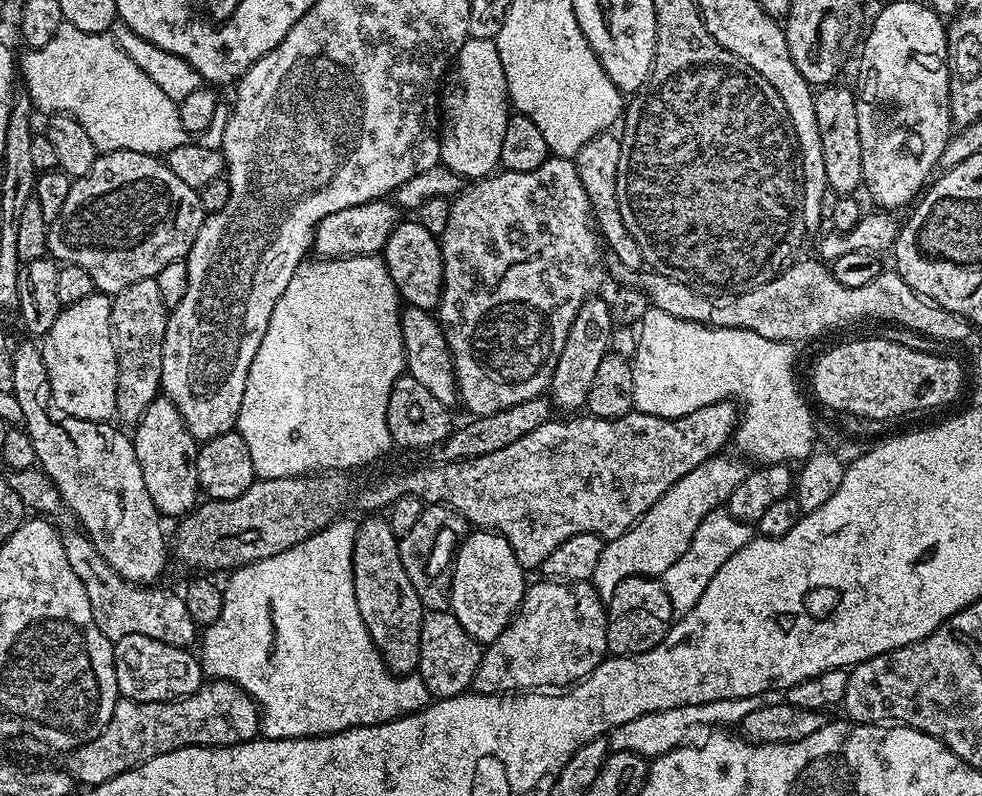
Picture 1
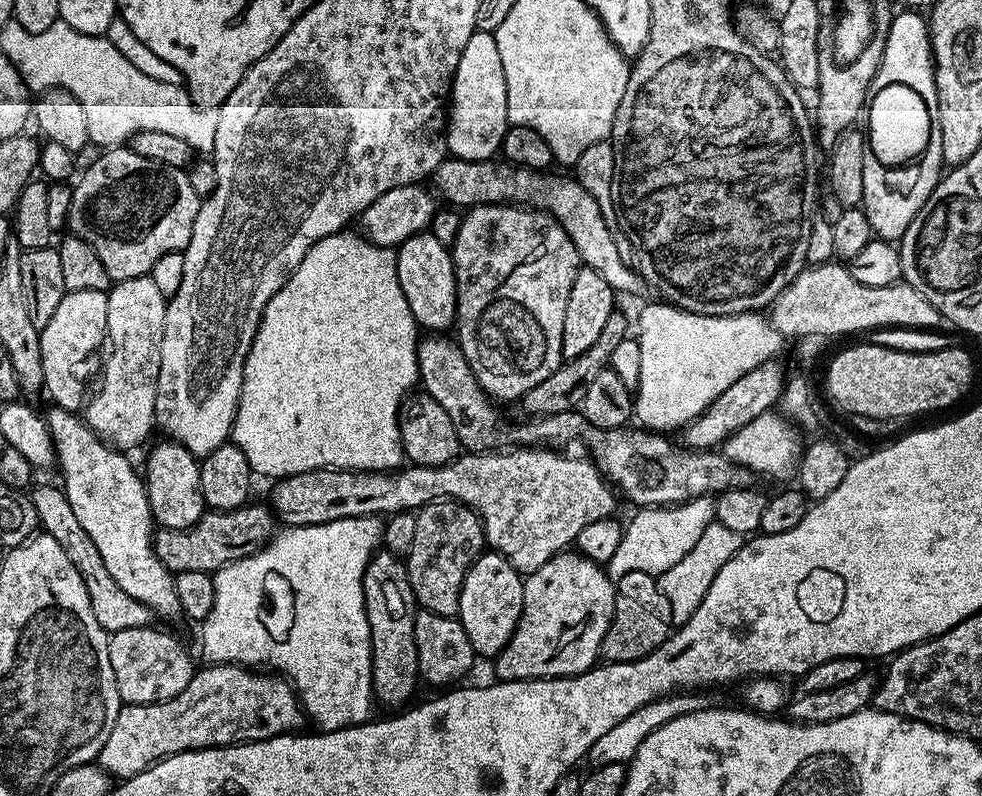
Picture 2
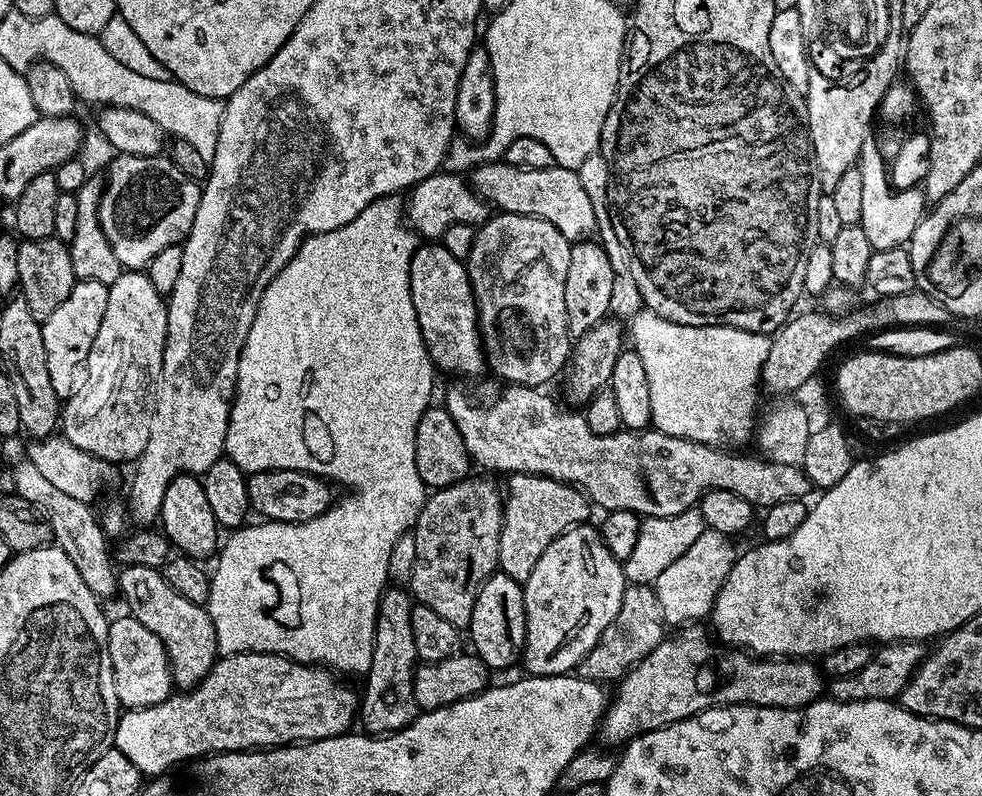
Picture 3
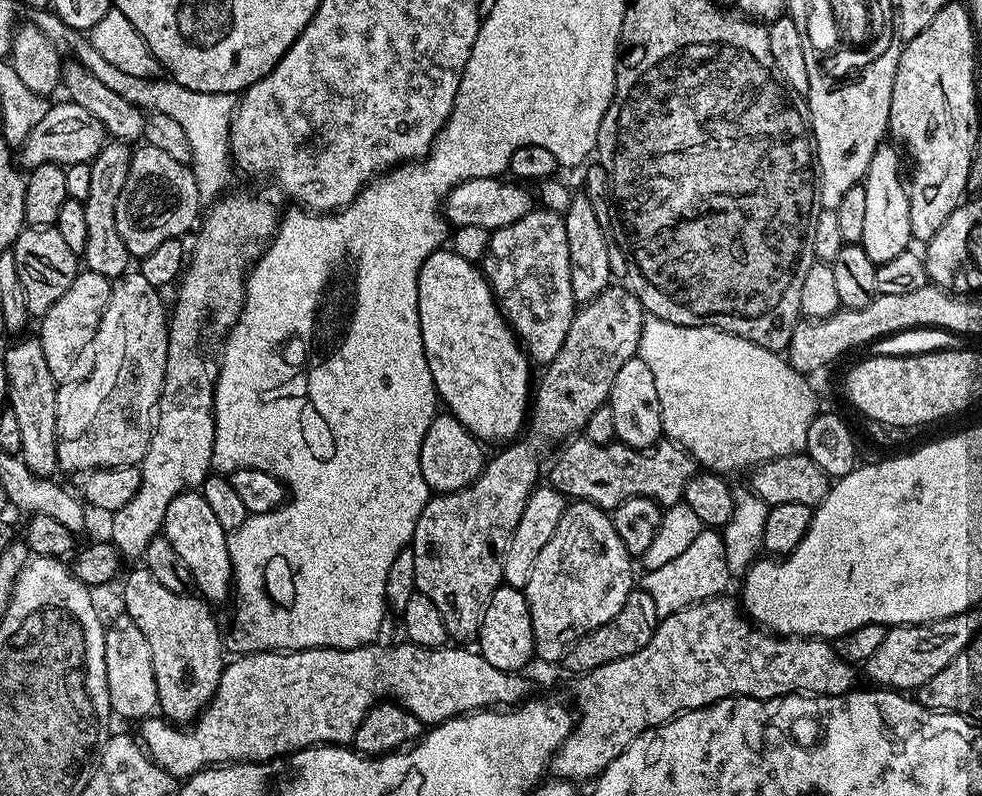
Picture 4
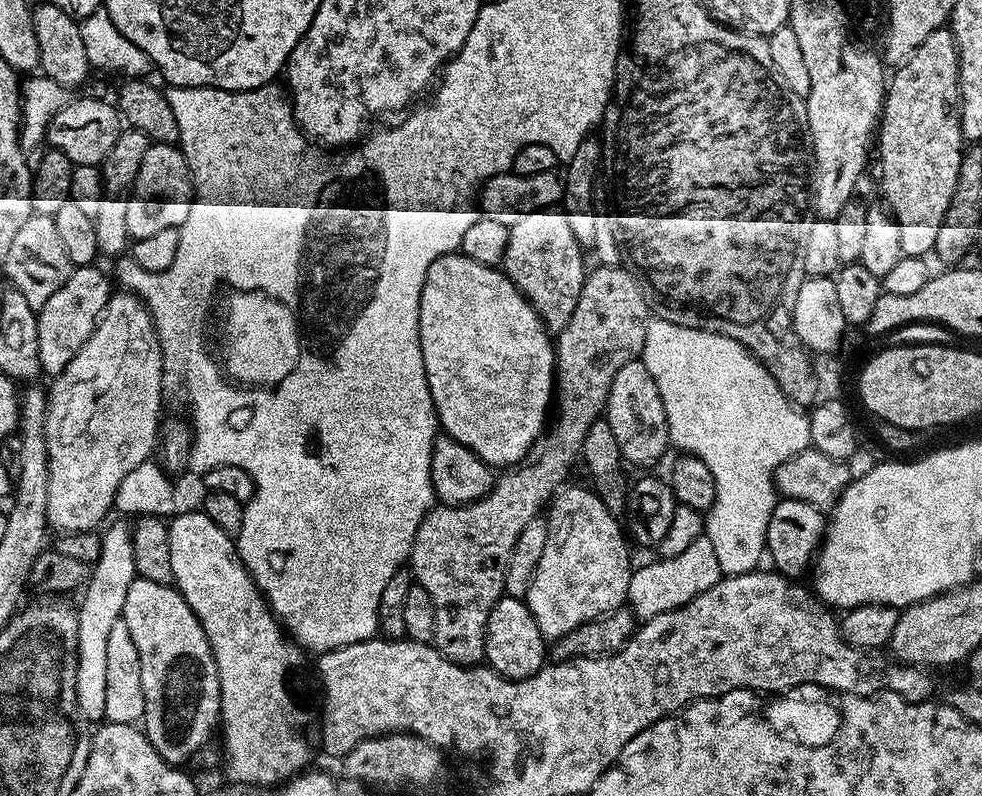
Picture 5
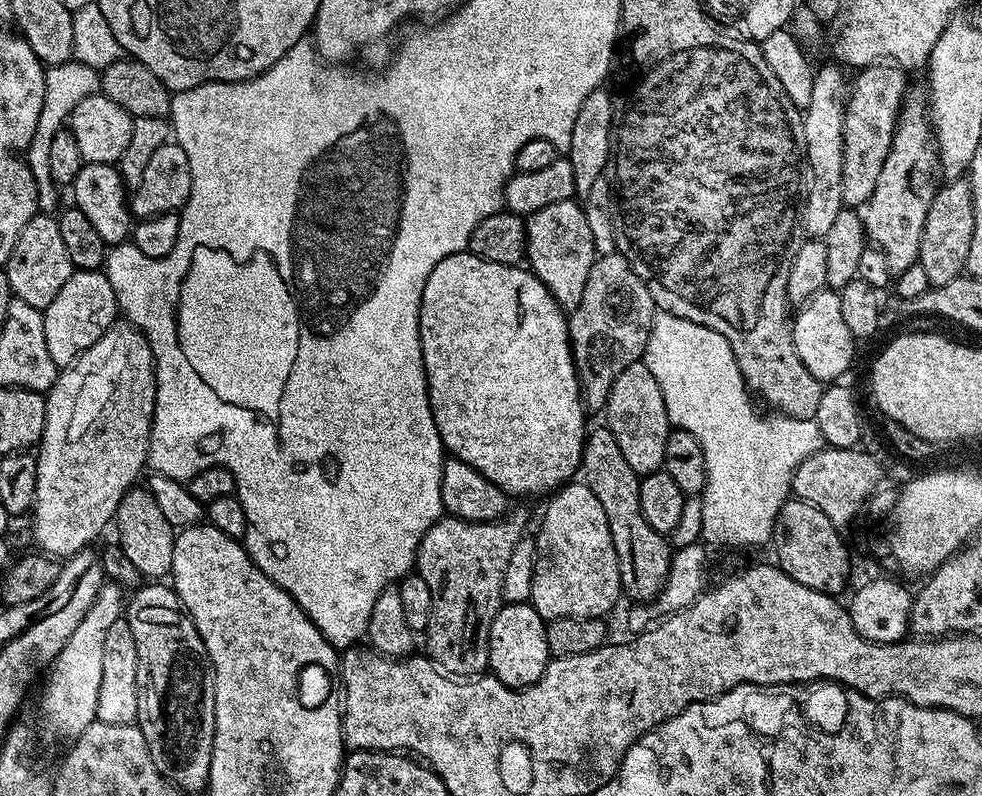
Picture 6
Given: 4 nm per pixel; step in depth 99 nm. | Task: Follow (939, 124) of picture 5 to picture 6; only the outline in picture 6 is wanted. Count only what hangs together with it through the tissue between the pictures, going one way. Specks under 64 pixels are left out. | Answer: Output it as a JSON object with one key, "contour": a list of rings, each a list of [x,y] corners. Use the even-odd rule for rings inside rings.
{"contour":[[[909,95],[905,99],[904,105],[900,107],[900,117],[894,130],[890,154],[886,158],[886,163],[882,165],[882,174],[878,174],[878,186],[874,190],[874,194],[870,194],[868,203],[862,208],[865,237],[875,247],[880,248],[882,254],[886,254],[886,262],[890,262],[890,270],[894,274],[917,264],[919,243],[922,242],[923,227],[926,226],[927,211],[930,210],[930,204],[936,196],[938,187],[936,176],[938,177],[938,157],[928,105],[923,95]]]}

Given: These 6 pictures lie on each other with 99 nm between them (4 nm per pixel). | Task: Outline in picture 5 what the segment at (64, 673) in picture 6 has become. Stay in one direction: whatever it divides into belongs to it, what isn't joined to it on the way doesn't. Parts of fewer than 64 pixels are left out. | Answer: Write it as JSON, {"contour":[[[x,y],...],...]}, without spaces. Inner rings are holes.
{"contour":[[[124,518],[116,519],[118,520],[114,521],[115,519],[113,519],[103,529],[100,536],[100,553],[95,564],[91,565],[88,583],[82,589],[82,595],[79,597],[79,599],[81,598],[80,604],[78,603],[76,608],[76,617],[78,618],[76,705],[80,708],[81,717],[88,722],[104,720],[104,711],[106,710],[106,645],[114,622],[121,620],[124,615],[126,593],[130,591],[130,586],[138,579],[134,566],[132,524]]]}

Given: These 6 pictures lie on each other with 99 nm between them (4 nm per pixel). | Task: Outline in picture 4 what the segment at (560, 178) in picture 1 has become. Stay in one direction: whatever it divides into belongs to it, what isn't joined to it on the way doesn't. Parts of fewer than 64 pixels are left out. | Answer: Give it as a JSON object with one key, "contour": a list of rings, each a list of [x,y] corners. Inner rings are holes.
{"contour":[[[533,210],[510,226],[495,229],[488,241],[482,271],[524,351],[540,366],[549,364],[562,350],[578,307],[570,290],[570,246],[566,246],[563,215]]]}

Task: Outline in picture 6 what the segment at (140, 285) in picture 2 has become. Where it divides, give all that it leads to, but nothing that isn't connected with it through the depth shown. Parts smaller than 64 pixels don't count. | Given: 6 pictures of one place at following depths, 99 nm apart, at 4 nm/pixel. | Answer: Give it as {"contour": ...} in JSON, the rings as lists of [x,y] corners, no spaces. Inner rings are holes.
{"contour":[[[117,322],[111,324],[73,364],[69,364],[57,375],[51,388],[46,393],[44,402],[46,406],[46,423],[44,423],[44,433],[38,445],[36,458],[36,503],[30,509],[32,516],[32,536],[36,539],[36,544],[41,553],[47,554],[53,558],[67,558],[73,556],[76,552],[83,552],[89,547],[88,544],[104,527],[113,523],[118,502],[127,494],[128,489],[137,483],[140,471],[145,471],[148,462],[148,447],[152,437],[152,419],[154,418],[154,406],[156,405],[156,360],[152,357],[152,346],[146,342],[146,338],[139,332],[135,326],[127,322]]]}

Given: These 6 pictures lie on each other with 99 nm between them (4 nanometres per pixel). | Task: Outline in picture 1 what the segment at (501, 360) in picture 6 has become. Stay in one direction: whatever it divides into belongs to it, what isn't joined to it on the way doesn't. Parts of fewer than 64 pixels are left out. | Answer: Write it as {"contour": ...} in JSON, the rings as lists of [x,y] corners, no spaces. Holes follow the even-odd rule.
{"contour":[[[405,219],[396,225],[382,253],[382,259],[390,270],[390,278],[405,305],[436,310],[440,307],[440,295],[444,289],[444,267],[439,239],[415,219]]]}

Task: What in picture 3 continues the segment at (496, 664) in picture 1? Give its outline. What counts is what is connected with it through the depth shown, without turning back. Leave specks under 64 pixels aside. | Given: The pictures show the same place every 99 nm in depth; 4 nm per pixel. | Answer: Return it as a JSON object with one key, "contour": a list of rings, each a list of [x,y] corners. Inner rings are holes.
{"contour":[[[595,523],[575,524],[542,550],[542,558],[522,587],[526,610],[523,671],[529,676],[563,676],[579,669],[602,630],[614,622],[626,587],[624,565],[610,554]]]}

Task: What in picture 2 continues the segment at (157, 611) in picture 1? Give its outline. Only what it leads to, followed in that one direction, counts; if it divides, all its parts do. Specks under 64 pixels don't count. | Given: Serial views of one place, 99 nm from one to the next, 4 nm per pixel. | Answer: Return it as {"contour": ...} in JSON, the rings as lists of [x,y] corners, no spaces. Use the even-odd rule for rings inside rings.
{"contour":[[[44,484],[41,488],[33,487],[30,495],[40,519],[40,528],[52,536],[54,542],[62,546],[62,550],[66,550],[66,558],[70,558],[70,562],[74,562],[74,570],[82,574],[82,582],[86,582],[86,594],[90,594],[90,606],[94,606],[94,618],[98,618],[98,626],[102,626],[109,634],[118,630],[149,627],[154,620],[152,612],[142,606],[142,602],[134,602],[134,598],[130,598],[130,594],[126,594],[126,590],[122,590],[122,586],[110,578],[110,570],[106,570],[106,562],[102,562],[98,546],[94,546],[94,542],[90,542],[90,534],[82,530],[82,522],[78,522],[63,487]]]}

